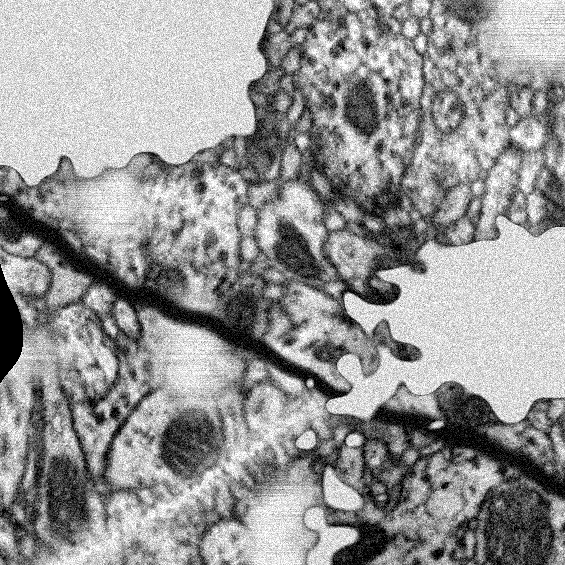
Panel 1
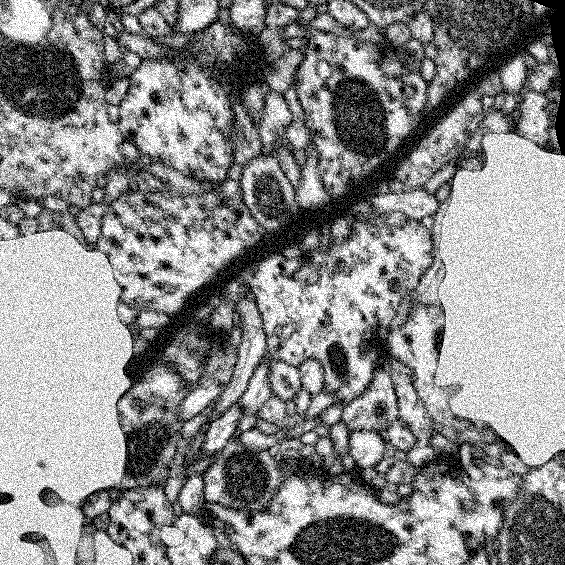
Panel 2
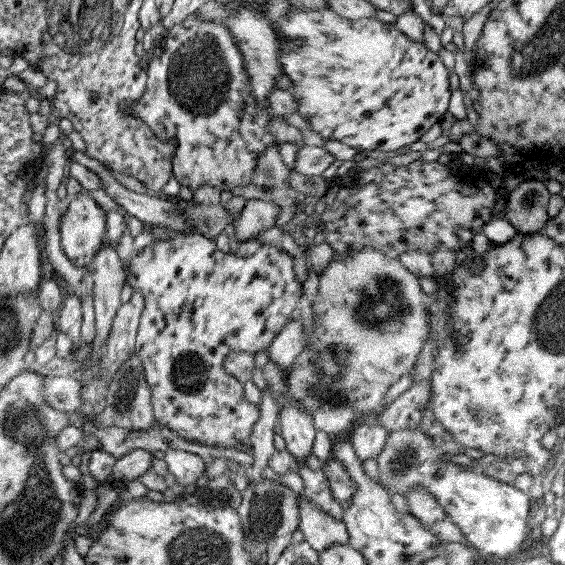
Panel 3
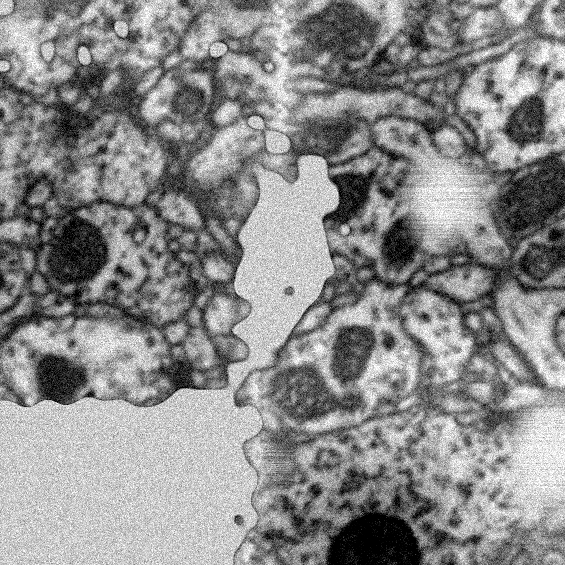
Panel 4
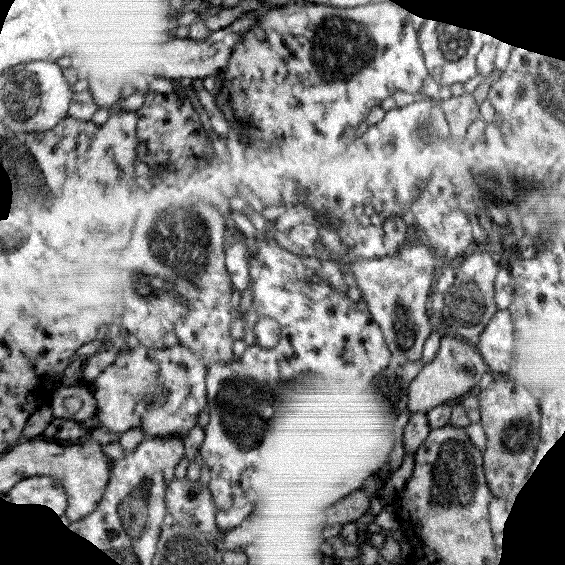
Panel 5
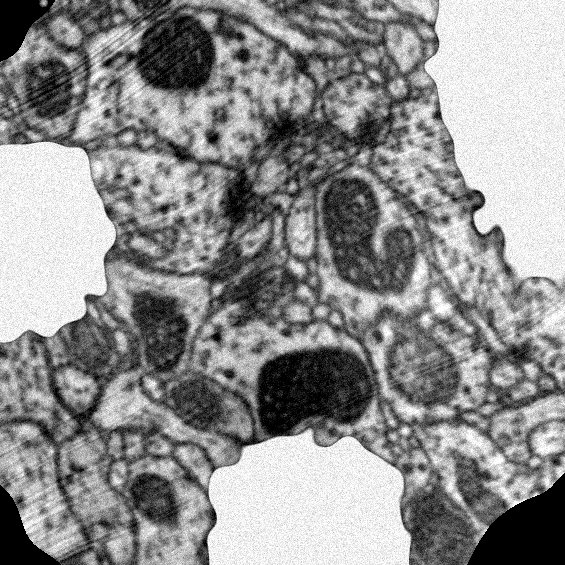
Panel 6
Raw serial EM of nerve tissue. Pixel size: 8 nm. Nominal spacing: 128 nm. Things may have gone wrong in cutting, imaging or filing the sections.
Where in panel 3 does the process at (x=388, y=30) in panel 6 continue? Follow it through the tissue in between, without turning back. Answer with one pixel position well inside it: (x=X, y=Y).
(x=529, y=210)

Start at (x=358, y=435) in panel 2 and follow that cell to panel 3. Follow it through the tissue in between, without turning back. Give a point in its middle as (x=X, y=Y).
(x=186, y=467)

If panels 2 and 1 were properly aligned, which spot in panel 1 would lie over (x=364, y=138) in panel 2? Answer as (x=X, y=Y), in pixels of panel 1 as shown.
(x=362, y=119)

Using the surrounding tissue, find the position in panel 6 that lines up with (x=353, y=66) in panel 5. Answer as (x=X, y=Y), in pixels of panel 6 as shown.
(x=170, y=73)

